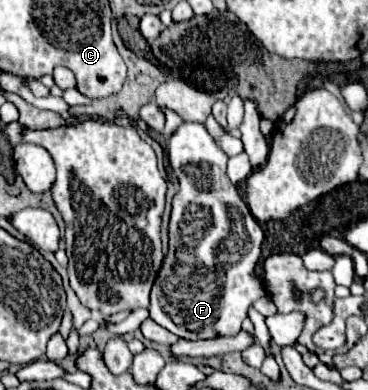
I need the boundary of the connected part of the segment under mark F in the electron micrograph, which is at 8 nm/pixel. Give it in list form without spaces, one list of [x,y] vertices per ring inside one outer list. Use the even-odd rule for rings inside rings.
[[[202,123],[180,125],[180,129],[168,139],[168,159],[180,187],[172,199],[172,213],[168,223],[168,253],[164,255],[162,269],[154,281],[150,295],[150,319],[182,339],[238,335],[248,307],[256,299],[266,295],[264,283],[254,273],[262,253],[264,233],[256,217],[250,213],[248,205],[238,195],[236,185],[226,175],[228,155],[216,145]]]

